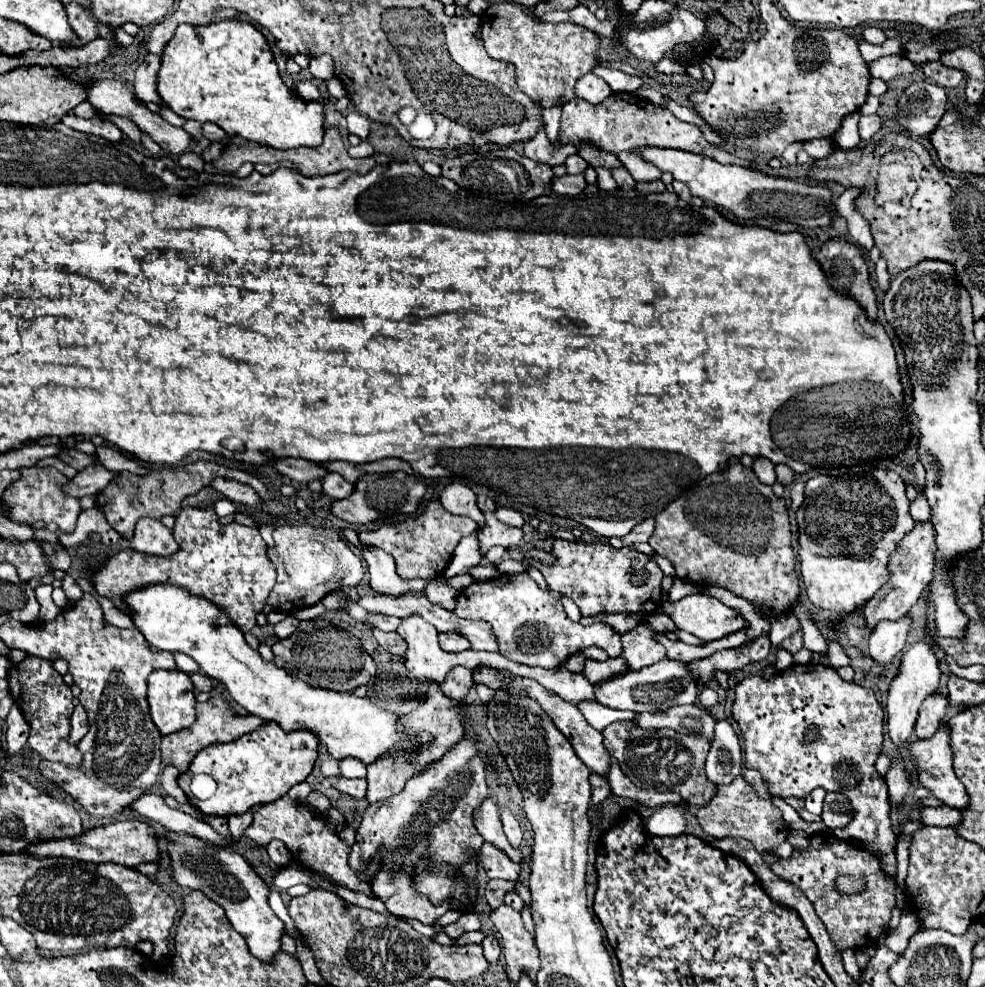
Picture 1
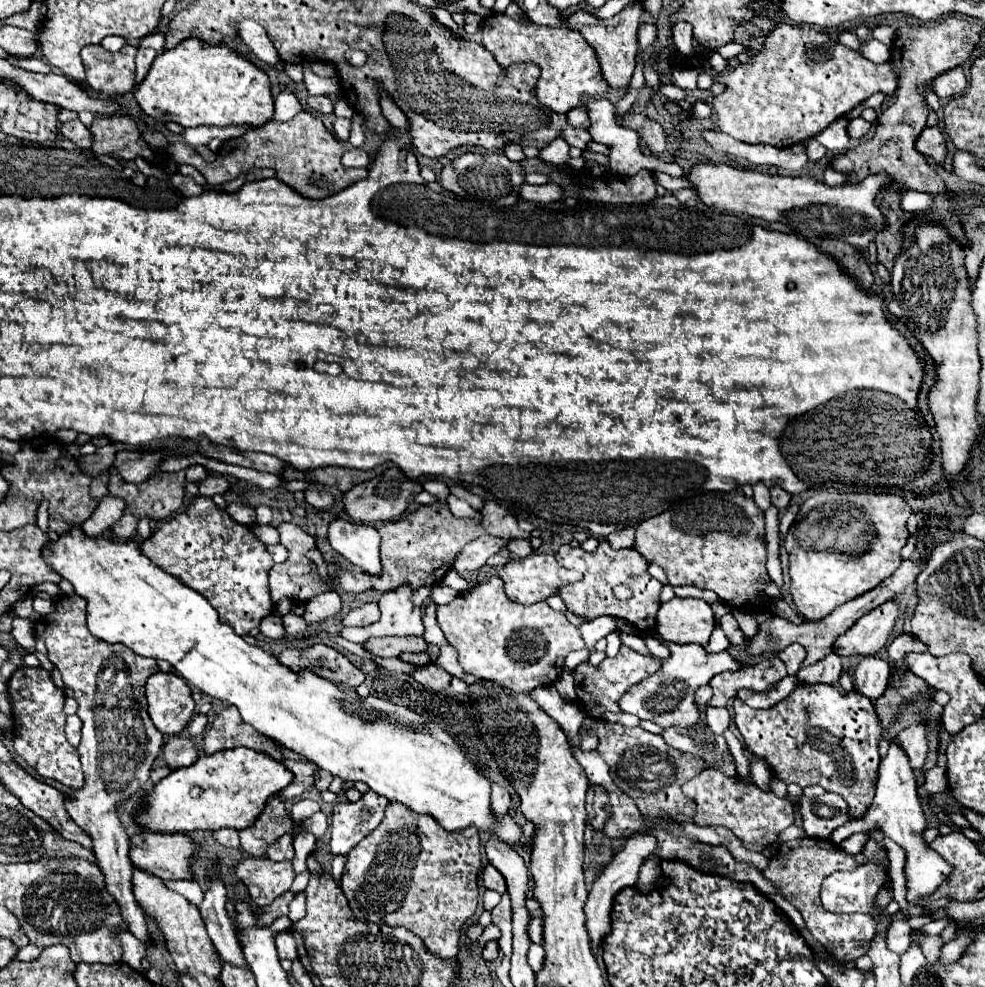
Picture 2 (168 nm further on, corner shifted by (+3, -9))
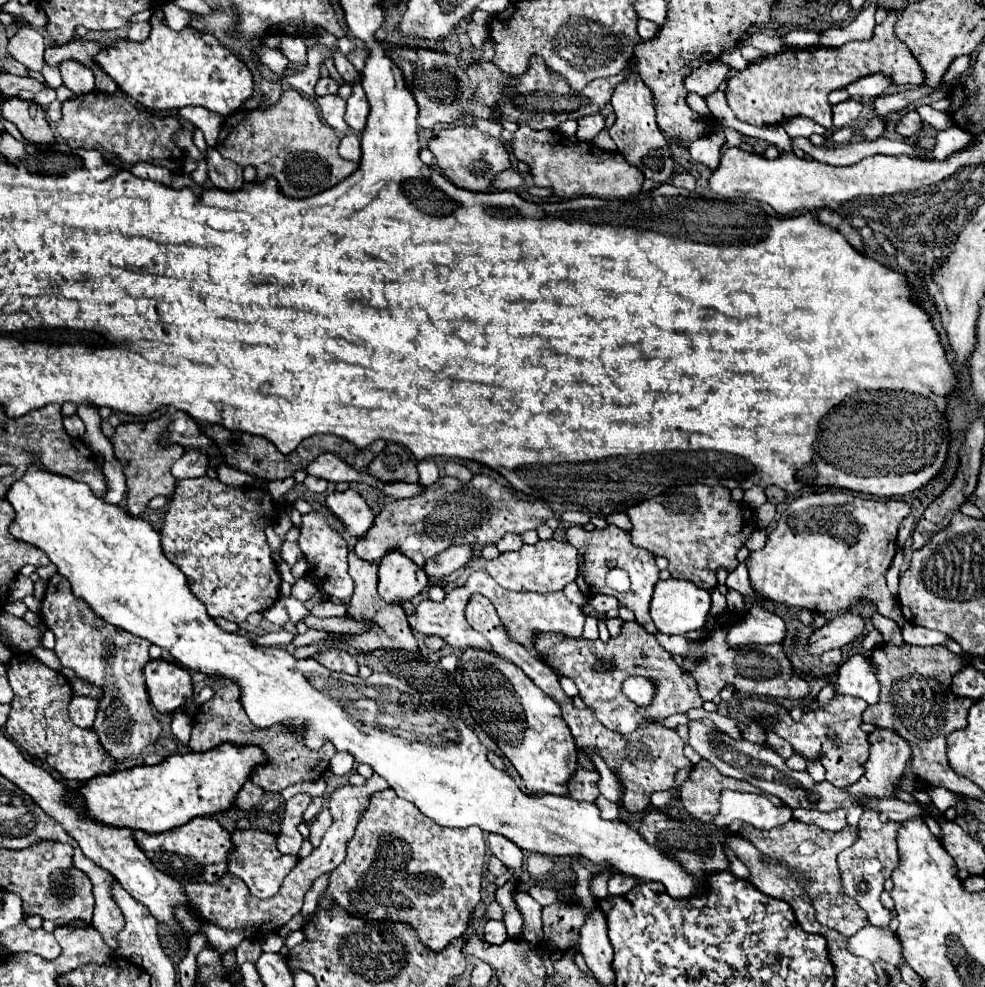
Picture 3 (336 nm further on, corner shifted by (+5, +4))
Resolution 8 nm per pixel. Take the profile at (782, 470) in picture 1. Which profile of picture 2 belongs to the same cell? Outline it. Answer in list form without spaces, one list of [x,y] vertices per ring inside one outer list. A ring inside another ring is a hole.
[[[779,486],[771,488],[771,504],[775,504],[779,510],[785,510],[789,506],[789,502],[791,502],[791,496],[783,488],[779,488]]]

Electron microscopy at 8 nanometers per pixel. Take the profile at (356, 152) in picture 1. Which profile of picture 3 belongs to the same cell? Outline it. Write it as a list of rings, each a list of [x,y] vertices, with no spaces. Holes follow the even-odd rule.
[[[345,135],[341,139],[341,145],[339,145],[339,155],[343,159],[349,159],[349,161],[355,161],[359,163],[361,159],[361,143],[359,143],[359,137],[357,135]]]

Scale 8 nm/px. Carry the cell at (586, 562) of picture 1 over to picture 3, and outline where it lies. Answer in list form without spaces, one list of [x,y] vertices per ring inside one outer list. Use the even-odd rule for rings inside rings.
[[[607,525],[605,529],[595,529],[595,531],[585,531],[583,527],[569,527],[565,531],[565,535],[567,535],[567,541],[571,545],[575,545],[581,553],[581,567],[579,567],[577,585],[583,591],[583,595],[587,595],[587,597],[593,597],[597,593],[613,595],[615,599],[619,599],[621,605],[629,607],[635,613],[637,623],[643,625],[643,629],[647,633],[657,635],[657,629],[655,629],[655,625],[651,621],[651,615],[649,615],[649,603],[651,603],[653,587],[659,581],[659,569],[655,565],[655,555],[645,551],[645,549],[635,547],[631,543],[629,531],[623,531],[615,525]],[[611,567],[627,567],[627,573],[629,573],[629,579],[631,579],[631,589],[627,593],[617,593],[617,591],[607,587],[605,575],[609,573]]]

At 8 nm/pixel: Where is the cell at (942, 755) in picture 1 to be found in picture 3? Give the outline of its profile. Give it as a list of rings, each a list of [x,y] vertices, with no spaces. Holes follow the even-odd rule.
[[[877,611],[871,615],[871,623],[873,627],[883,635],[883,639],[887,643],[893,643],[893,645],[899,645],[899,643],[905,643],[903,637],[901,637],[901,629],[891,621],[891,619],[885,619],[883,615],[879,615]]]

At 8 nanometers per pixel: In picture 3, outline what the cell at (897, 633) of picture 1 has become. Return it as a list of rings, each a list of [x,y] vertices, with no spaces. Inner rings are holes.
[[[851,655],[837,673],[835,695],[855,695],[873,705],[879,701],[879,681],[875,679],[875,667],[871,659],[863,655]]]

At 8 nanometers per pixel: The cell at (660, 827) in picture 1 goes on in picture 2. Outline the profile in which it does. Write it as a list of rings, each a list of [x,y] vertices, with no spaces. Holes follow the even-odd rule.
[[[635,834],[633,838],[627,840],[627,844],[623,846],[621,852],[617,852],[611,860],[611,864],[603,870],[603,874],[599,876],[599,880],[593,884],[591,892],[589,892],[589,898],[587,898],[587,904],[585,904],[585,916],[587,916],[587,932],[589,932],[589,938],[591,938],[591,946],[593,946],[593,952],[597,952],[601,948],[601,940],[605,934],[609,934],[609,926],[611,926],[611,918],[609,918],[609,912],[611,912],[611,906],[613,906],[613,896],[627,888],[627,886],[635,886],[637,878],[639,878],[639,870],[641,870],[641,862],[645,862],[645,858],[657,850],[657,838],[649,836],[649,834]]]

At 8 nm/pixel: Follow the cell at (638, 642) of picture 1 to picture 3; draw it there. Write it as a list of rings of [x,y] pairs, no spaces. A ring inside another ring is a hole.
[[[625,621],[621,633],[611,637],[607,643],[585,637],[563,637],[561,633],[539,633],[539,637],[535,637],[535,649],[543,653],[543,661],[551,669],[569,677],[579,687],[581,699],[611,731],[631,733],[643,723],[659,721],[675,713],[687,713],[689,709],[703,705],[703,699],[697,691],[697,681],[689,673],[683,673],[673,657],[659,645],[659,641],[645,633],[637,621]],[[631,675],[641,675],[655,683],[653,705],[641,707],[623,695],[621,685]]]

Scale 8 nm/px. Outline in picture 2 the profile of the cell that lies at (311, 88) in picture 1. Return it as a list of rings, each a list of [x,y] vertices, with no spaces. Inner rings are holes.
[[[309,96],[309,98],[307,98],[307,104],[309,104],[313,110],[321,112],[321,114],[331,114],[331,112],[333,112],[333,100],[327,98],[327,96]]]

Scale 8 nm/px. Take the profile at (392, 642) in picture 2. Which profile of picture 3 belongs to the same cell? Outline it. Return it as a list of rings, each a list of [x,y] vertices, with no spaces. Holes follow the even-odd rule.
[[[305,617],[303,623],[309,627],[309,629],[317,629],[317,631],[329,631],[329,633],[363,633],[371,627],[369,621],[353,621],[353,619],[347,619],[347,617],[332,617],[321,619],[318,617]]]

